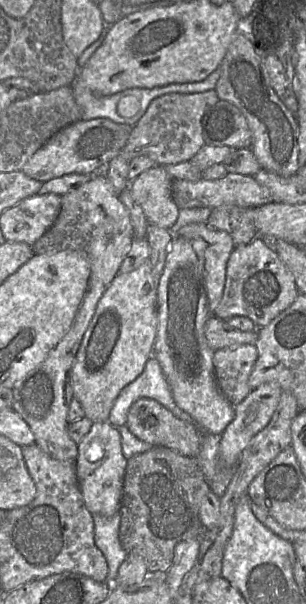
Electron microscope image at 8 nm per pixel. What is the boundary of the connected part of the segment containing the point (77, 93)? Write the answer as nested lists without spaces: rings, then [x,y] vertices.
[[[220,68],[215,70],[201,82],[170,84],[164,87],[156,87],[152,89],[133,88],[110,96],[97,96],[84,86],[83,82],[78,78],[77,73],[71,86],[75,100],[82,111],[81,120],[88,121],[97,118],[106,118],[115,123],[133,127],[143,117],[152,100],[170,93],[194,94],[212,90],[215,89],[219,78]]]

